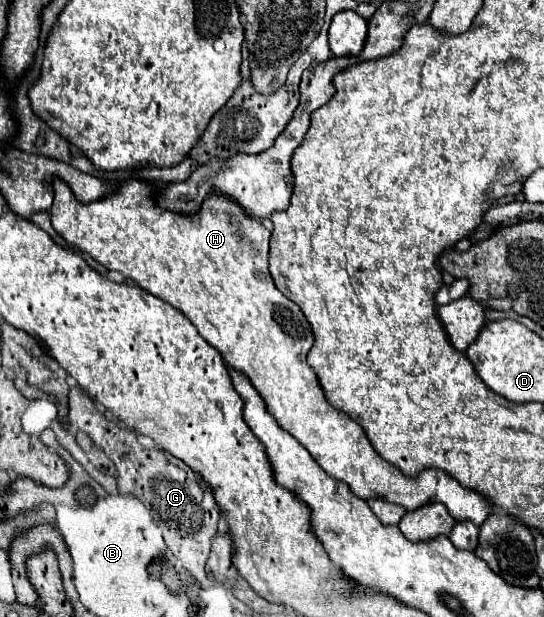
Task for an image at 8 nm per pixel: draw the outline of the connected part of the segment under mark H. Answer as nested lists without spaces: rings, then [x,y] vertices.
[[[130,178],[122,182],[114,194],[98,202],[80,204],[66,182],[54,180],[54,204],[50,210],[52,226],[68,244],[74,244],[76,248],[88,252],[108,270],[120,272],[140,288],[182,310],[186,318],[198,328],[200,336],[222,354],[224,362],[252,382],[260,398],[264,398],[268,412],[276,418],[278,426],[292,434],[330,476],[346,482],[354,494],[364,500],[388,500],[392,504],[404,506],[406,510],[416,510],[430,502],[442,502],[456,522],[472,520],[476,526],[480,526],[488,518],[492,510],[488,498],[484,498],[476,490],[462,488],[450,474],[440,468],[424,468],[418,478],[404,476],[390,462],[378,456],[360,424],[330,406],[318,382],[318,376],[314,376],[314,370],[306,360],[310,348],[314,346],[312,328],[302,310],[276,290],[268,272],[270,230],[262,222],[252,220],[238,204],[220,194],[210,194],[204,200],[200,212],[188,218],[184,214],[160,208],[154,202],[152,192],[152,184]]]

